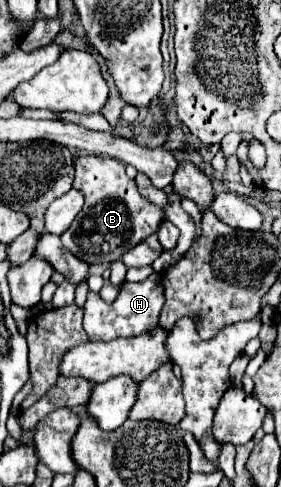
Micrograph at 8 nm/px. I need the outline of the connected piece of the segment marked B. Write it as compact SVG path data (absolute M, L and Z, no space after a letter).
M78 156L74 162L74 188L84 192L84 206L72 226L60 236L66 250L86 264L110 264L120 260L130 248L154 234L164 220L162 208L140 196L136 182L124 172L124 164L110 156Z

